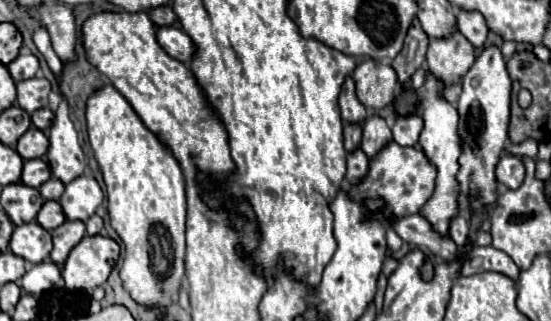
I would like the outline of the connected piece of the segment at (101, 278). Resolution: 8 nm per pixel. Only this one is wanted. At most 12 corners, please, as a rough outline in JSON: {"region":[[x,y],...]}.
{"region":[[84,236],[66,260],[66,288],[90,292],[112,272],[120,248]]}

